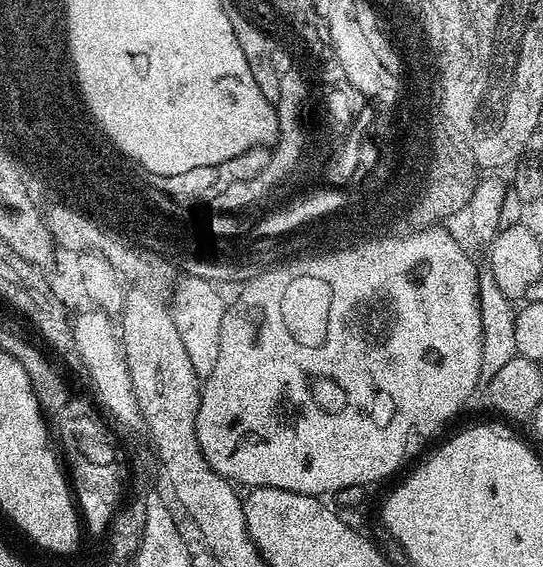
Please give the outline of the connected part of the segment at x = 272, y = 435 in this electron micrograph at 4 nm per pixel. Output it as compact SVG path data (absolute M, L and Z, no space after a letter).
M430 231L430 235L414 235L414 239L404 239L402 236L391 243L369 243L365 249L345 252L341 257L334 259L318 259L317 265L299 265L297 267L286 267L286 271L279 265L272 266L271 271L263 270L253 279L247 279L242 283L242 292L227 306L223 315L223 325L220 327L220 355L216 361L216 367L212 369L209 376L202 383L202 400L200 409L196 413L196 437L200 441L200 449L208 461L208 465L216 473L220 473L224 478L229 479L235 485L243 483L246 489L255 487L275 487L276 489L288 489L292 493L301 495L317 495L319 497L330 497L340 489L349 486L366 487L370 483L378 483L381 479L386 479L389 475L394 475L402 467L402 462L409 455L414 455L466 402L470 399L470 394L474 390L479 390L482 379L482 366L480 365L480 349L482 348L482 326L480 325L480 301L478 300L478 277L479 268L474 268L474 263L470 260L468 251L458 251L442 231Z

